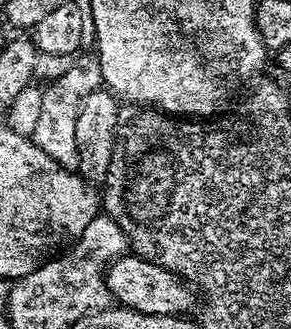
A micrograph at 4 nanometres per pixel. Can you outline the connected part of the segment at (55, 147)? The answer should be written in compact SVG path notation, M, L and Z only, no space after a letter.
M84 54L74 57L71 68L67 68L67 72L63 72L63 76L59 76L54 82L50 82L44 87L43 108L32 137L33 143L39 148L43 148L43 152L47 156L51 156L51 160L55 160L62 171L73 172L77 169L79 148L75 145L75 120L79 120L79 108L83 104L83 100L87 96L91 96L91 92L100 90L103 86L100 57L93 55L92 58L91 55Z

